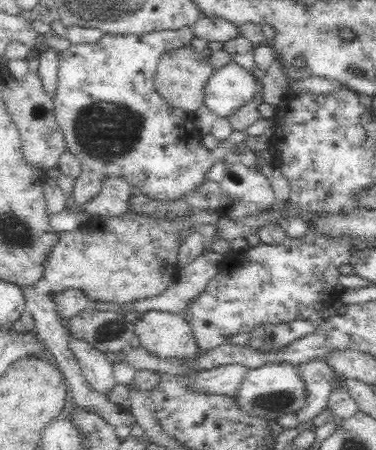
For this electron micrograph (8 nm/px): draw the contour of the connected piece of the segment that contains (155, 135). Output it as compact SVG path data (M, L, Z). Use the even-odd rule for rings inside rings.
M194 24L185 25L178 29L165 29L157 32L150 32L142 35L112 35L104 34L104 37L93 44L71 44L68 49L58 53L59 65L57 71L58 83L56 83L56 89L53 97L53 107L55 112L55 119L59 125L59 129L62 130L62 134L66 143L66 148L72 156L79 161L79 174L75 178L73 183L73 190L70 193L71 203L76 206L84 206L89 201L92 201L96 197L99 191L102 189L102 183L108 179L108 177L121 177L128 182L128 185L140 189L140 193L151 197L155 201L160 202L176 202L184 200L184 197L188 197L196 187L200 187L212 165L222 161L222 149L207 149L203 141L203 135L198 131L194 125L193 114L183 111L182 109L171 107L154 88L154 81L152 77L156 73L158 58L162 55L164 50L174 49L182 47L187 43L190 43L193 38Z

